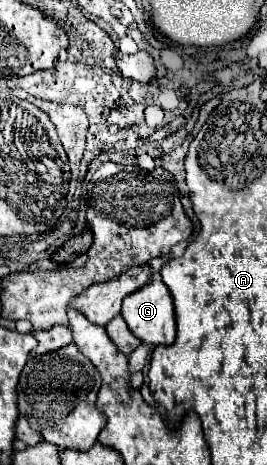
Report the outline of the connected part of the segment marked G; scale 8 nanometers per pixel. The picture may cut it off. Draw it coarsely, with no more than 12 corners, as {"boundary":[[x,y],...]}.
{"boundary":[[161,280],[123,300],[129,330],[145,344],[175,342],[173,300]]}

